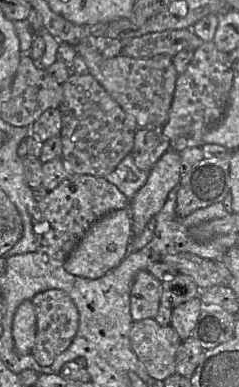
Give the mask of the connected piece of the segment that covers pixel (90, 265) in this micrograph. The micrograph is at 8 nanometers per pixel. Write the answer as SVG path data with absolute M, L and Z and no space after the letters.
M129 209L112 211L96 221L63 262L65 270L72 275L98 279L116 268L127 256L127 246L132 239Z

